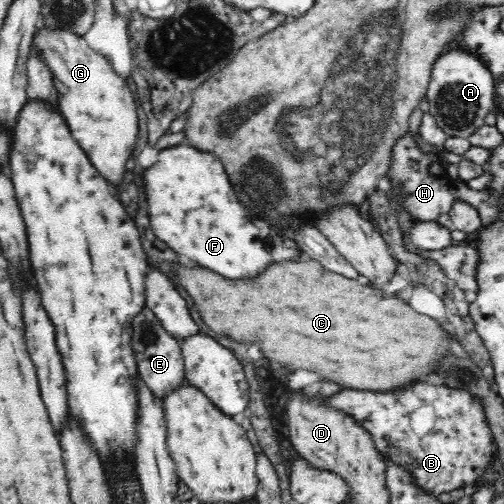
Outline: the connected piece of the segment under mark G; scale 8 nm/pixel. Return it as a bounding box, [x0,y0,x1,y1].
[31,29,139,190]

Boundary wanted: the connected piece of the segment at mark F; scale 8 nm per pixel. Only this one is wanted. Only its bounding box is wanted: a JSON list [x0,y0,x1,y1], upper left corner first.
[141,143,306,278]

